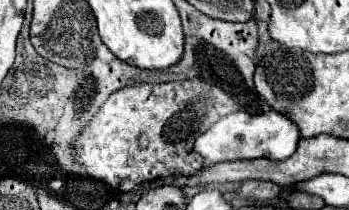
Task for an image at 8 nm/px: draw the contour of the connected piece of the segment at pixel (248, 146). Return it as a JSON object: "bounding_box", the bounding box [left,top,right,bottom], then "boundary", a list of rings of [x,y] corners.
{"bounding_box":[195,111,299,163],"boundary":[[[237,111],[219,119],[211,129],[199,135],[195,139],[195,151],[203,155],[207,163],[259,159],[259,157],[283,161],[295,153],[297,141],[299,141],[299,127],[289,117],[277,111],[269,111],[261,115],[247,115],[245,111]]]}

